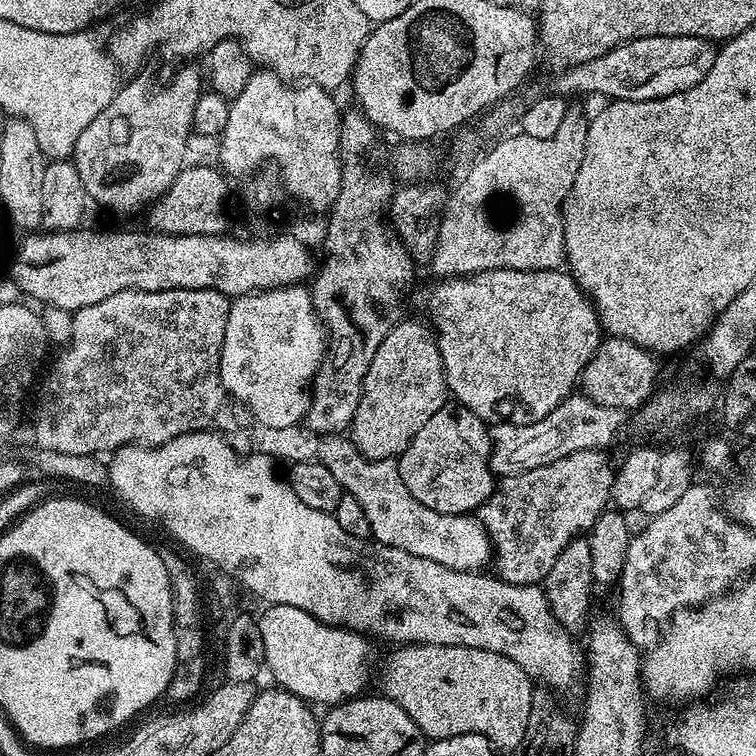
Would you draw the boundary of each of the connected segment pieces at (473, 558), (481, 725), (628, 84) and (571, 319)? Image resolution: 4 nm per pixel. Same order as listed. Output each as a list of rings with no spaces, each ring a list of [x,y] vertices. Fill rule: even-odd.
[[[295,424],[294,426],[286,426],[285,428],[266,428],[262,427],[262,435],[260,440],[256,440],[256,449],[260,451],[261,456],[271,456],[277,461],[283,462],[283,460],[288,460],[292,464],[301,464],[307,460],[317,460],[322,466],[326,466],[326,470],[330,470],[330,474],[334,474],[336,481],[340,483],[341,489],[347,495],[358,498],[358,502],[362,506],[362,510],[366,510],[366,519],[370,521],[370,530],[372,531],[371,539],[378,544],[385,544],[391,548],[397,548],[398,550],[406,550],[410,554],[414,554],[418,558],[430,558],[430,562],[438,562],[442,566],[447,568],[457,568],[459,572],[466,572],[469,570],[480,570],[485,566],[484,563],[489,563],[490,560],[490,545],[488,543],[488,536],[484,533],[483,526],[480,525],[479,519],[473,518],[471,515],[465,514],[462,516],[447,516],[446,514],[438,514],[438,510],[430,510],[430,506],[422,506],[422,502],[418,502],[418,498],[414,498],[410,494],[410,490],[406,490],[406,482],[402,482],[402,474],[398,474],[398,466],[396,465],[396,460],[367,460],[360,451],[354,447],[351,439],[344,434],[317,434],[312,431],[311,428],[307,426],[301,426],[300,424]]]
[[[405,644],[393,647],[393,652],[384,660],[384,669],[380,672],[380,684],[383,695],[402,706],[410,714],[418,730],[429,741],[448,740],[461,732],[477,732],[486,737],[493,748],[503,750],[520,747],[527,734],[527,723],[534,703],[531,676],[510,658],[501,652],[478,650],[466,646],[446,646],[445,644]]]
[[[647,36],[620,44],[590,62],[559,71],[549,91],[565,98],[570,94],[604,94],[610,100],[644,101],[684,93],[706,78],[718,53],[713,41],[693,36]]]
[[[551,268],[537,272],[523,272],[522,270],[486,270],[476,272],[473,276],[450,276],[435,281],[437,284],[428,292],[424,304],[428,307],[427,323],[436,334],[436,345],[444,359],[444,377],[448,383],[448,391],[454,397],[455,403],[466,406],[479,419],[489,425],[498,424],[533,424],[546,414],[553,412],[567,396],[577,391],[582,370],[593,354],[600,348],[602,329],[600,318],[596,314],[596,306],[589,300],[586,293],[576,285],[576,279],[564,270]]]

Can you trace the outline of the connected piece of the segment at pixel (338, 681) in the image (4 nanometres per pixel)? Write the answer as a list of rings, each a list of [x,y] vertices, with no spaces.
[[[270,604],[263,610],[258,618],[264,664],[272,667],[272,676],[276,679],[273,681],[279,687],[296,693],[305,702],[324,703],[324,706],[357,699],[367,689],[364,687],[368,684],[369,641],[363,635],[323,624],[310,614],[298,612],[294,606]]]

